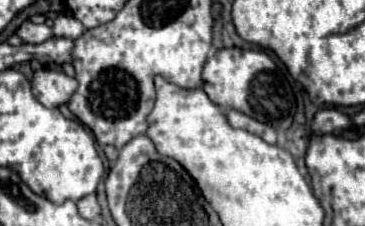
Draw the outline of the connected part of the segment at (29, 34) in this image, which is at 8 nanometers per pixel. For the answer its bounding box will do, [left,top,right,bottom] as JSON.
[16,22,52,44]

